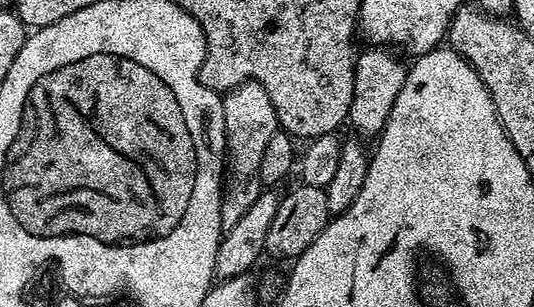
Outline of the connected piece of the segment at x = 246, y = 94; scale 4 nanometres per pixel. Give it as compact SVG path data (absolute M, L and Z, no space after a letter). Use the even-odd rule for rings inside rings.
M254 80L236 86L223 96L226 126L226 158L220 201L220 221L223 228L236 225L264 190L260 181L260 161L272 133L279 131L276 109L262 85Z

